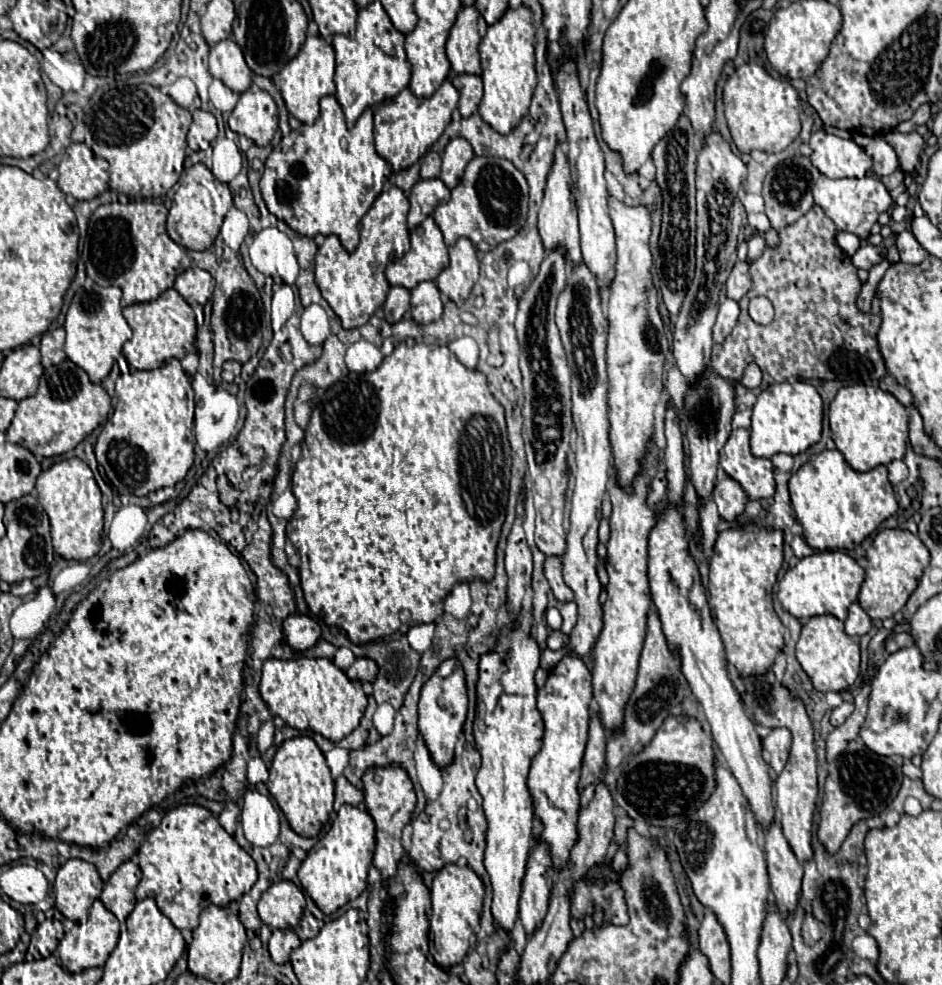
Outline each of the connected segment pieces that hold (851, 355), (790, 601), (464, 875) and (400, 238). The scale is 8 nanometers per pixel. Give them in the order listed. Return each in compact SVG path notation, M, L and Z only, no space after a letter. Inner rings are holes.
M813 204L813 208L797 222L793 222L793 226L785 226L785 230L779 230L777 246L767 246L763 254L749 264L753 288L749 290L749 294L745 294L745 298L739 300L741 316L737 320L737 326L723 344L713 346L711 358L713 374L731 380L735 384L737 396L749 392L745 386L741 386L741 376L745 366L751 362L755 362L763 372L763 384L757 390L753 390L753 394L759 394L771 382L785 382L791 378L841 380L843 384L877 386L881 378L887 376L887 368L877 346L877 330L881 318L875 318L873 314L863 314L857 308L855 302L861 288L861 280L857 278L857 268L853 266L851 258L839 248L835 236L837 228L833 226L833 220L817 204ZM755 296L769 298L775 308L775 318L767 326L755 324L747 314L747 302Z
M827 550L801 558L795 568L789 568L779 582L779 602L795 618L811 618L831 614L839 620L847 618L847 608L857 600L863 584L863 568L843 551Z
M445 864L433 878L431 884L432 915L429 926L429 952L439 966L451 968L463 962L469 950L469 938L479 926L481 908L483 908L485 886L483 880L469 870L469 866Z
M397 186L381 192L375 204L361 220L361 242L355 252L347 252L337 236L327 236L315 256L315 282L329 302L333 312L341 318L343 328L357 328L369 322L375 310L385 302L389 282L385 278L385 266L403 250L409 248L407 228L409 200Z

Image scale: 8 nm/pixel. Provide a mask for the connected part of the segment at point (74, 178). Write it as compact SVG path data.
M73 143L63 154L63 160L59 164L59 188L65 192L65 194L71 194L75 200L91 200L95 198L97 194L105 192L109 186L109 170L107 170L107 164L103 166L105 162L103 160L97 160L95 154L84 143Z

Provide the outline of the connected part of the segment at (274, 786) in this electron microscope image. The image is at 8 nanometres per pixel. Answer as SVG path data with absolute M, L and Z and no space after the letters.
M295 736L291 740L285 740L277 748L273 762L269 766L267 788L271 796L277 800L285 818L289 820L289 826L299 836L317 836L323 824L329 820L329 814L333 810L335 782L321 748L315 744L313 738Z

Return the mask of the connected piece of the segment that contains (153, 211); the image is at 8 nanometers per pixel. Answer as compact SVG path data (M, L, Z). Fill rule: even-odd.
M109 202L99 206L89 218L89 252L83 256L83 262L87 266L87 276L99 286L119 286L123 290L121 298L123 306L155 300L161 292L171 288L175 278L183 274L191 264L187 250L175 244L167 236L165 220L167 220L167 208L155 202L127 202L127 204Z

